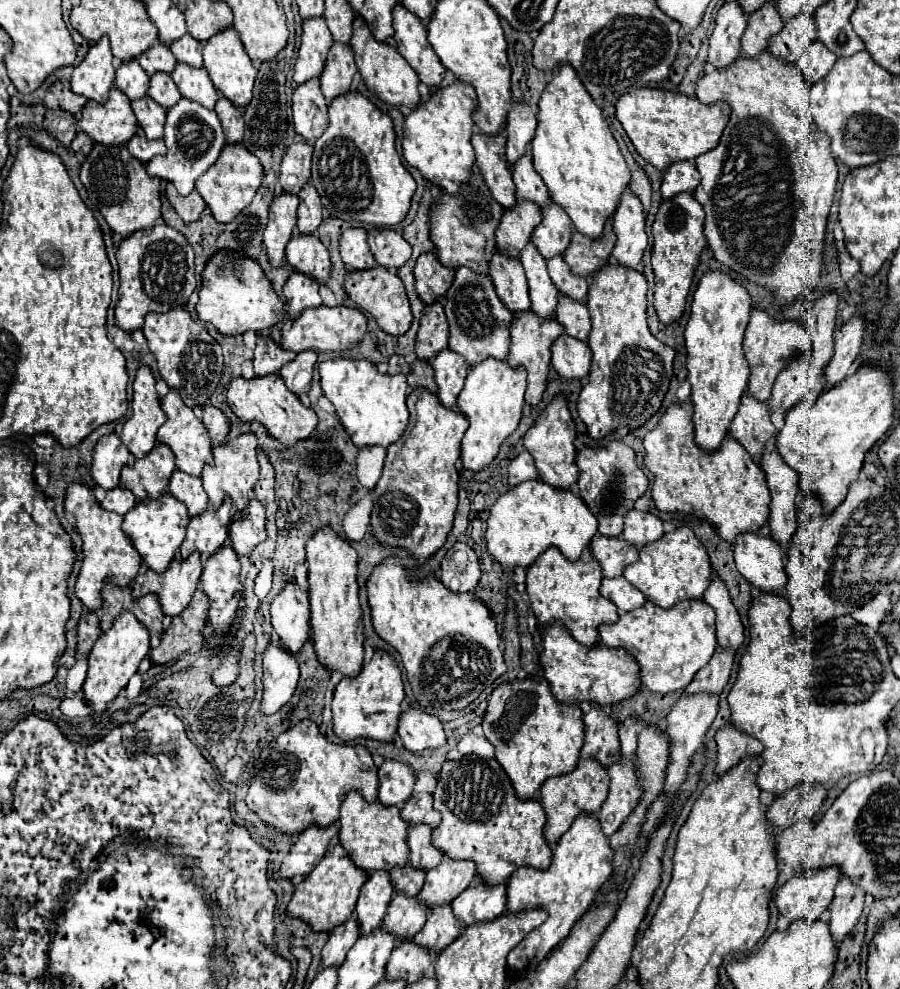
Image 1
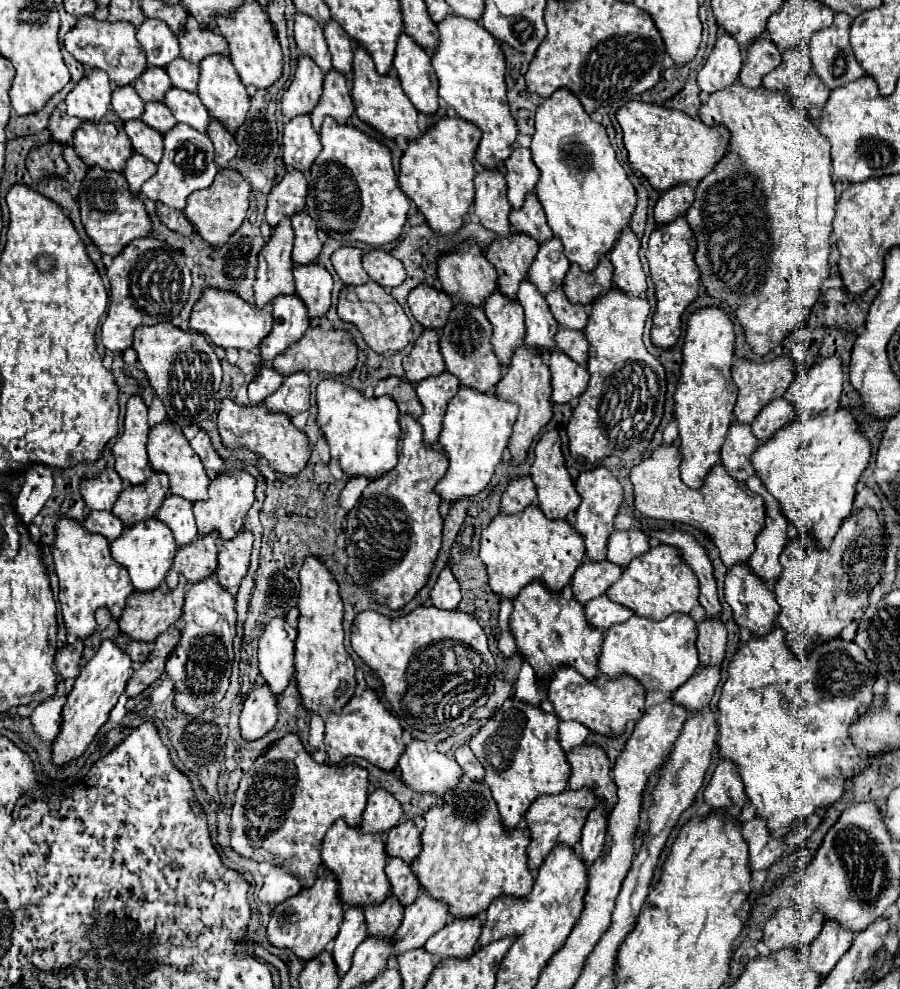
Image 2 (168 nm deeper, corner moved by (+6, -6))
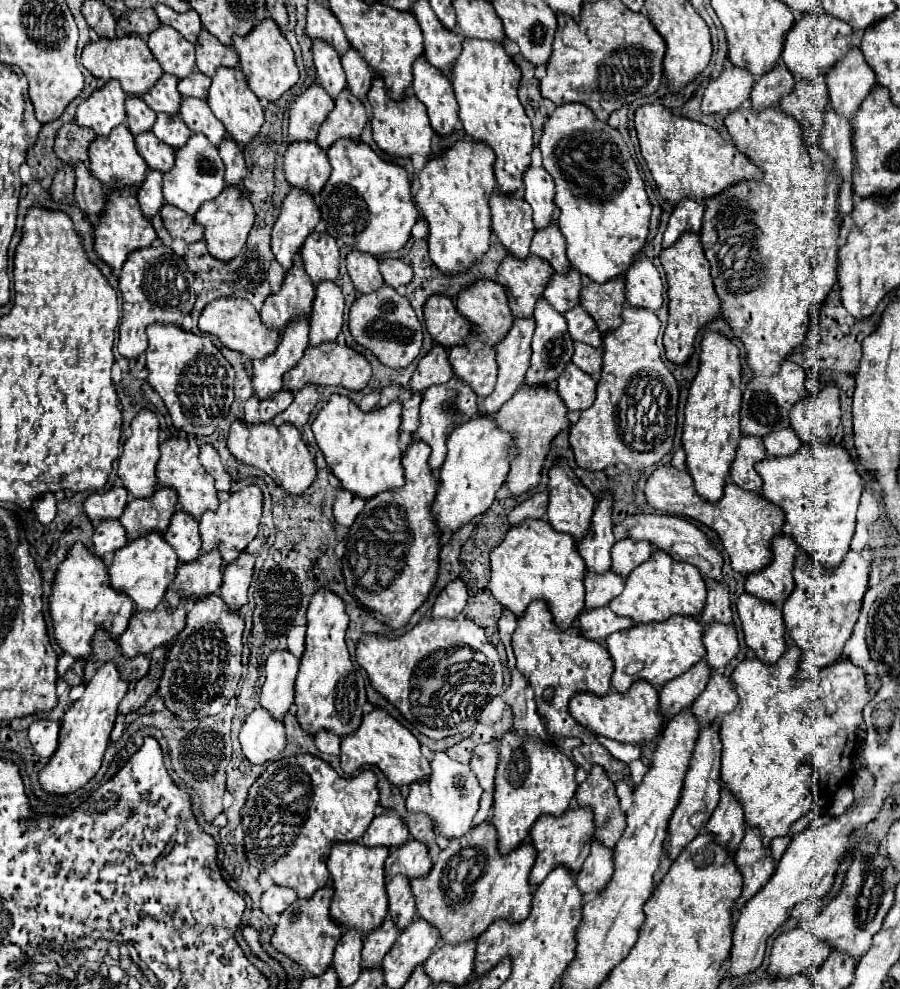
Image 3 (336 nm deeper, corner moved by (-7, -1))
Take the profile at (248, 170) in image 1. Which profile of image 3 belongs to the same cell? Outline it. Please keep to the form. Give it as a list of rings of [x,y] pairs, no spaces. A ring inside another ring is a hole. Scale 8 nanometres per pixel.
[[[225,188],[213,202],[207,202],[195,214],[195,222],[205,228],[205,242],[207,242],[209,254],[223,262],[229,262],[231,258],[235,258],[241,252],[241,248],[247,242],[253,220],[255,220],[255,212],[249,202],[249,196],[245,192],[241,192],[239,188]]]

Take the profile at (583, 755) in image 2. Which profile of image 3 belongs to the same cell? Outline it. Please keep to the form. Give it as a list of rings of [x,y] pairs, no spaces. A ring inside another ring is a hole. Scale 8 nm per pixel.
[[[593,768],[583,784],[575,792],[575,800],[581,808],[593,810],[595,834],[593,840],[607,848],[617,844],[621,830],[625,828],[625,814],[619,810],[619,798],[615,794],[615,784],[605,778],[605,770]]]

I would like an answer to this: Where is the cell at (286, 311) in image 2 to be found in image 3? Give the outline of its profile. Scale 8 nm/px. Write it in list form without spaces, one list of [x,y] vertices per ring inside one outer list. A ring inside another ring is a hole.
[[[297,318],[281,336],[281,342],[269,358],[253,360],[251,388],[259,400],[273,398],[283,384],[283,376],[301,360],[309,342],[309,318]]]

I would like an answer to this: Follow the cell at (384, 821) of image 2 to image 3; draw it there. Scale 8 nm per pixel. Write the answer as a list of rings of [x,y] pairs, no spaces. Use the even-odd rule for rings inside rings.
[[[385,810],[383,816],[373,818],[367,832],[359,840],[363,846],[385,846],[385,848],[399,848],[409,840],[407,826],[395,814],[395,810]]]

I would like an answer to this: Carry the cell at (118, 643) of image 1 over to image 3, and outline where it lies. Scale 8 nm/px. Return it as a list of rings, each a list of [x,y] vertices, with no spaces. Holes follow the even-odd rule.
[[[107,662],[97,670],[97,674],[91,678],[91,682],[85,688],[85,694],[69,706],[61,720],[61,732],[59,732],[59,746],[47,766],[39,772],[39,784],[47,794],[55,796],[67,796],[83,788],[101,768],[109,734],[113,730],[115,718],[117,718],[117,706],[121,698],[127,694],[129,684],[121,680],[117,668]]]

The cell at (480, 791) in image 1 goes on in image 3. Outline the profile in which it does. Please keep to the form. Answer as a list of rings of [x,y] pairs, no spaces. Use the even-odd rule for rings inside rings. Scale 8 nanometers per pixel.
[[[481,824],[477,828],[471,828],[463,838],[455,838],[453,842],[447,844],[445,850],[439,852],[439,860],[427,878],[411,880],[417,918],[423,918],[433,928],[437,928],[441,942],[447,944],[459,944],[477,938],[497,918],[503,918],[507,922],[525,920],[531,910],[531,898],[533,898],[529,886],[529,870],[533,866],[533,858],[535,858],[533,844],[521,844],[511,854],[501,854],[497,850],[497,830],[491,824]]]

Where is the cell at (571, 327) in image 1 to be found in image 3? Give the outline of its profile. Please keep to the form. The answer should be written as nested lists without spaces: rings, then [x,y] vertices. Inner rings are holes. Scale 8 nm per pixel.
[[[575,344],[575,354],[573,354],[571,362],[587,374],[599,374],[601,366],[603,366],[603,348]]]

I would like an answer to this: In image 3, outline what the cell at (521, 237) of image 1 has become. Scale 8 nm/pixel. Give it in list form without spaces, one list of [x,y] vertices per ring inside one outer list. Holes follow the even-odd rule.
[[[529,256],[525,262],[517,262],[517,258],[505,258],[497,270],[497,282],[505,288],[509,298],[509,308],[515,318],[531,318],[535,302],[543,296],[549,280],[553,276],[553,268],[549,262],[541,262],[541,258]]]

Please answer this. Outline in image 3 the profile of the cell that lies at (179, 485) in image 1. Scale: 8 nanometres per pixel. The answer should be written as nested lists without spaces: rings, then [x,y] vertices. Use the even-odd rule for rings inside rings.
[[[183,510],[173,514],[173,522],[163,534],[165,542],[175,550],[179,562],[193,562],[201,550],[201,536],[197,520],[189,518]]]

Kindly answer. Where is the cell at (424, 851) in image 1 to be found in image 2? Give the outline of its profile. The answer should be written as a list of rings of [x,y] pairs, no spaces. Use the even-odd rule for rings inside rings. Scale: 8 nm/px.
[[[390,857],[388,865],[386,865],[386,875],[392,883],[392,893],[402,899],[406,905],[410,905],[418,893],[420,893],[420,881],[416,879],[416,875],[412,873],[410,863],[406,863],[400,857]]]

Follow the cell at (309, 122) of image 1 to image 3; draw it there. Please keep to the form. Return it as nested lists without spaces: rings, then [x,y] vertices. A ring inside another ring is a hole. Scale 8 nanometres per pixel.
[[[297,142],[285,152],[283,172],[289,186],[317,196],[329,180],[327,152],[321,152],[317,142]]]

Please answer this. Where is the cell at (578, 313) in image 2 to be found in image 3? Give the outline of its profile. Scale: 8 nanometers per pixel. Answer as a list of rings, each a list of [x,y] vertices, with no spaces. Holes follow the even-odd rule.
[[[575,306],[573,310],[569,310],[569,314],[565,314],[565,320],[569,324],[569,334],[573,342],[583,342],[595,348],[601,344],[601,334],[597,332],[593,318],[589,318],[581,306]]]

